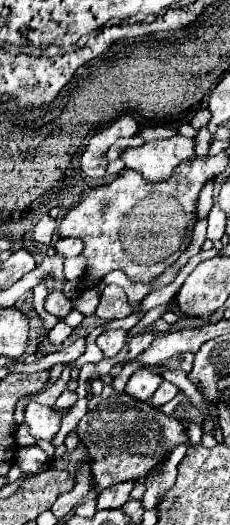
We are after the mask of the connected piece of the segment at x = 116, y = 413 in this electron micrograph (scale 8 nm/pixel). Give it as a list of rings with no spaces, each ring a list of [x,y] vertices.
[[[103,385],[101,395],[89,397],[87,413],[79,421],[79,439],[91,457],[93,487],[101,493],[105,487],[129,479],[147,477],[147,473],[163,461],[163,457],[181,443],[189,443],[183,425],[149,403],[141,403],[127,393],[117,393],[111,385]]]

